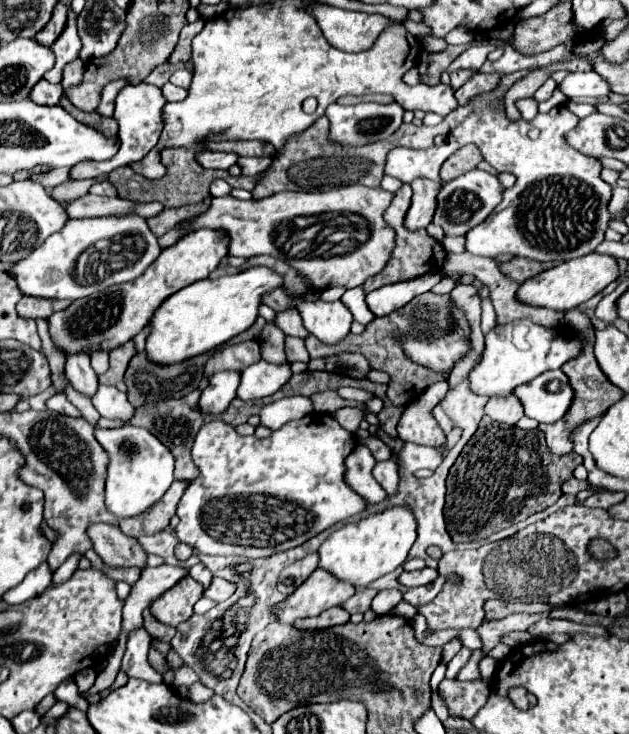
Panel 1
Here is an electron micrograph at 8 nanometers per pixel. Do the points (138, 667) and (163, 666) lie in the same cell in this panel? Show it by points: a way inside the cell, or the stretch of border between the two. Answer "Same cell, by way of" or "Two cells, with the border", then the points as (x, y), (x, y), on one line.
Two cells, with the border (151, 643), (149, 647), (147, 661), (150, 663), (150, 666), (156, 672), (158, 672), (159, 675), (162, 675), (163, 677)

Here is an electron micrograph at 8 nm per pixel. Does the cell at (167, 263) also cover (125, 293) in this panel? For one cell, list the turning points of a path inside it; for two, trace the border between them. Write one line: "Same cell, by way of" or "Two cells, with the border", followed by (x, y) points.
Same cell, by way of (140, 292)

